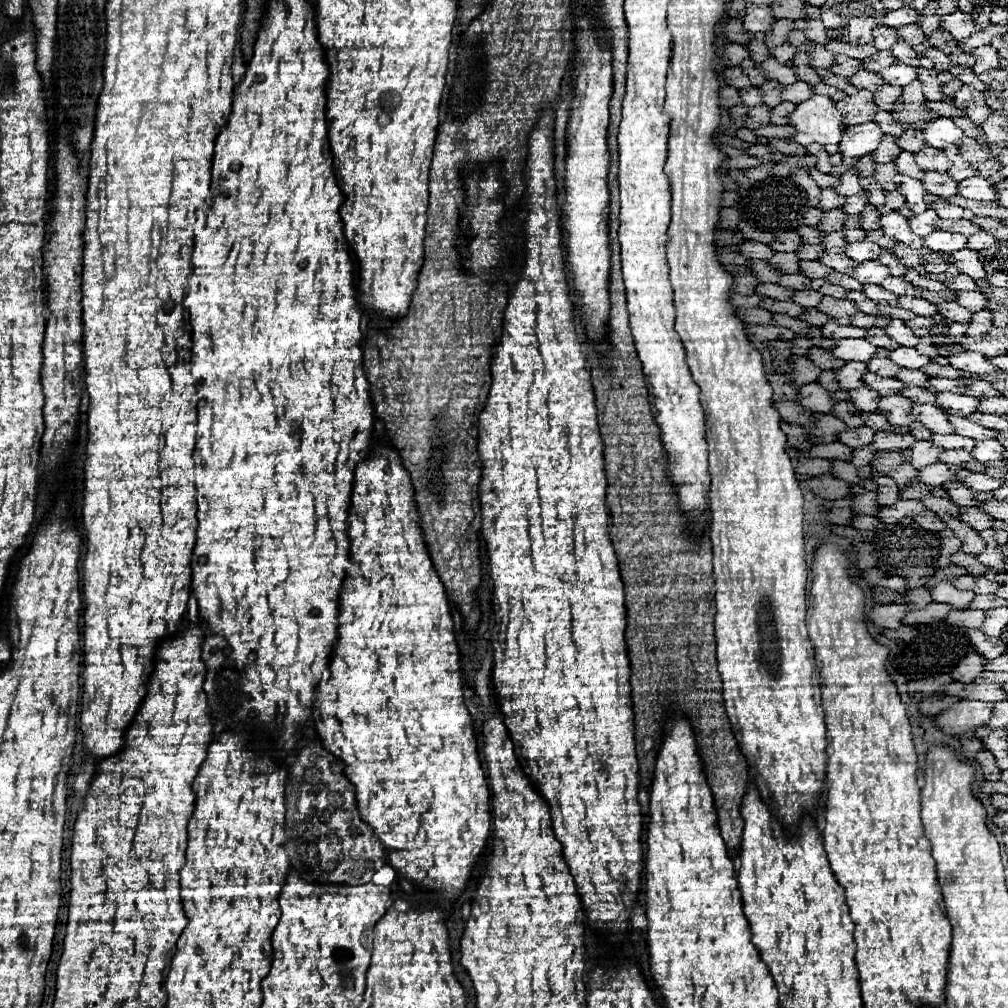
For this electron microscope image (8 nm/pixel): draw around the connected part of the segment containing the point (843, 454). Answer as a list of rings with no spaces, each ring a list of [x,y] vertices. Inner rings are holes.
[[[830,442],[830,444],[818,444],[810,450],[810,458],[826,458],[826,460],[848,460],[850,458],[850,448],[840,444],[840,442]]]

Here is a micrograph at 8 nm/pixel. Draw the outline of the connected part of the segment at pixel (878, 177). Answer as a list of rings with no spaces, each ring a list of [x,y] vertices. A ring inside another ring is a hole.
[[[888,162],[888,164],[876,164],[876,166],[874,166],[872,178],[874,178],[886,192],[890,192],[890,190],[896,188],[894,182],[892,182],[894,176],[896,176],[896,166],[894,166],[892,162]]]

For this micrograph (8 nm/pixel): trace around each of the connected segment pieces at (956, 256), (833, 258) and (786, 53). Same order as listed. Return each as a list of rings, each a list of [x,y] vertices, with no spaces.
[[[958,250],[958,252],[950,254],[948,260],[952,260],[952,264],[956,264],[956,268],[962,274],[966,274],[974,280],[980,280],[980,278],[986,276],[986,272],[982,268],[982,262],[978,260],[978,252],[974,252],[974,250]]]
[[[824,254],[824,256],[820,256],[818,260],[820,260],[822,264],[826,264],[828,268],[832,268],[832,270],[836,270],[836,272],[842,272],[842,274],[852,272],[854,266],[856,266],[856,262],[850,260],[850,258],[846,258],[844,254]]]
[[[780,44],[780,46],[774,46],[774,48],[770,50],[772,58],[774,58],[776,62],[780,62],[780,64],[788,64],[796,52],[798,52],[798,50],[792,48],[790,44]]]

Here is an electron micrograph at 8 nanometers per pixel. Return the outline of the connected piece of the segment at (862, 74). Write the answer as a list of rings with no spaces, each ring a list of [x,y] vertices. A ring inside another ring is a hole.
[[[860,70],[860,72],[856,72],[850,80],[848,80],[852,86],[856,86],[856,88],[864,88],[864,90],[870,90],[870,92],[874,92],[874,90],[878,90],[882,84],[886,84],[884,80],[880,80],[876,74],[872,74],[872,72],[868,72],[868,70]]]

